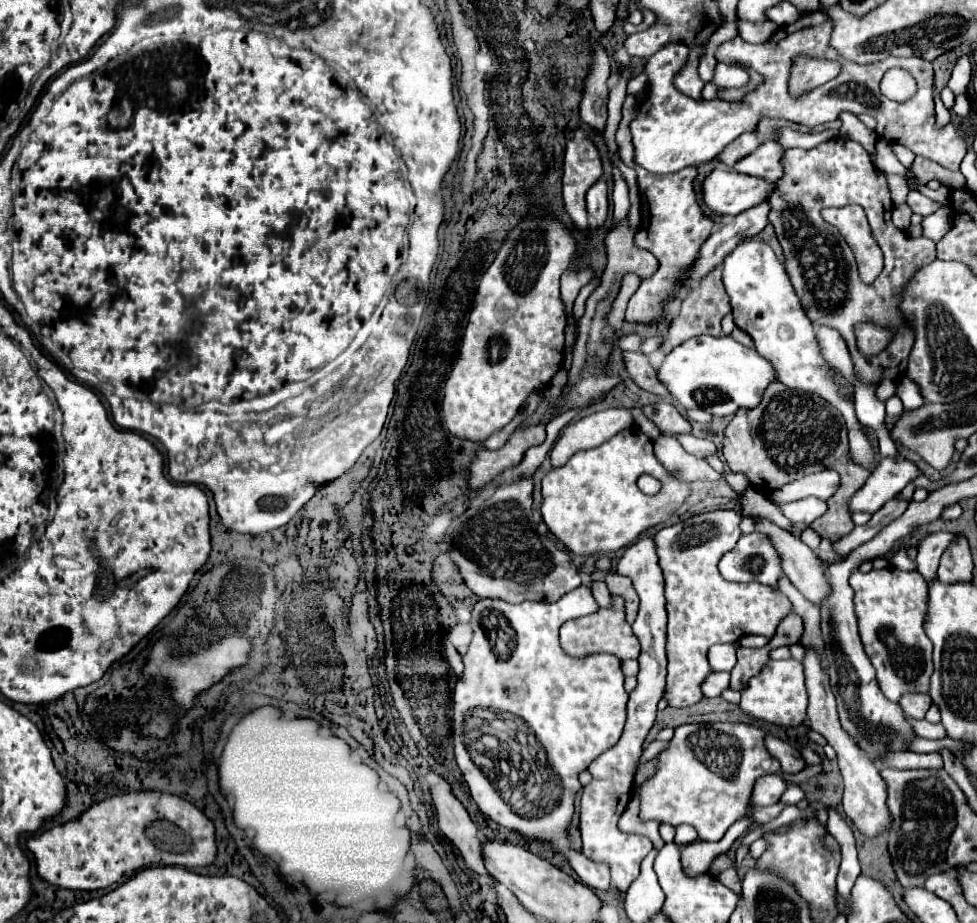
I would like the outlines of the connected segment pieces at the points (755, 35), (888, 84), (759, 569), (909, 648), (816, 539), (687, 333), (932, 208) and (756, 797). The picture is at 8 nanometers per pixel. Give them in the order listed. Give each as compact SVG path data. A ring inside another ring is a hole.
M739 19L739 35L747 43L765 43L773 37L775 31L777 31L777 25L771 23L769 19L765 19L763 23L747 23L747 21Z
M889 69L881 81L881 93L885 97L905 101L915 93L915 79L903 69Z
M761 531L741 535L737 545L721 557L719 571L727 581L757 581L773 589L783 575L779 553L771 537Z
M889 565L885 569L871 569L869 573L855 569L849 577L849 585L855 593L853 603L859 637L875 667L883 695L897 703L903 693L927 693L929 677L933 673L933 643L923 629L927 613L927 581L917 575L917 571L901 571Z
M810 526L804 530L800 538L808 547L814 551L818 549L821 541L820 535L813 531Z
M715 267L707 277L701 279L701 283L689 291L689 295L685 297L685 301L681 303L681 311L679 317L675 317L671 321L669 333L663 341L661 351L667 355L673 347L677 347L679 343L697 337L697 335L713 335L719 337L721 335L721 319L731 313L731 305L729 305L729 297L723 289L723 281L721 281L721 267Z
M911 191L909 197L907 197L907 205L913 209L913 213L919 213L919 215L925 217L925 215L935 213L939 207L951 207L951 197L947 197L947 199L943 201L943 205L941 205L941 203L937 203L937 201L927 199L927 197L921 195L919 191Z
M779 773L775 775L765 775L761 777L751 793L751 805L753 807L767 807L767 805L775 805L783 791L787 789L787 783L783 781L783 777Z

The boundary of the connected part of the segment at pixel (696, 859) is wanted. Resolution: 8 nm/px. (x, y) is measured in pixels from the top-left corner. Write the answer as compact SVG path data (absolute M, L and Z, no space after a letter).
M743 817L741 821L735 821L733 827L725 833L725 837L721 841L715 843L707 843L707 841L695 841L689 843L681 849L681 865L685 875L695 877L695 875L703 875L709 871L711 863L725 851L731 849L731 845L735 843L735 839L739 839L749 827L753 825L753 817Z

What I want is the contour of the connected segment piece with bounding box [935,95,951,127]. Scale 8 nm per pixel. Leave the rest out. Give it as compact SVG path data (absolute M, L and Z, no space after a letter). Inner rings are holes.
M935 95L935 113L937 113L937 127L943 127L943 125L947 125L949 123L949 111L943 107L943 103L941 103L941 99Z

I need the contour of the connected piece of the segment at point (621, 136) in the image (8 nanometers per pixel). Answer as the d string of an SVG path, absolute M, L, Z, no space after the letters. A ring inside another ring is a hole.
M627 95L623 103L623 121L617 129L617 145L621 161L637 171L637 183L641 193L641 229L635 235L635 243L643 249L649 249L659 259L659 269L649 279L643 279L639 289L633 293L627 305L625 321L633 325L657 325L669 311L665 301L673 297L675 301L681 301L681 279L687 271L687 267L695 261L695 255L699 253L699 247L705 243L707 235L713 231L713 221L703 213L693 181L697 177L697 167L683 167L683 171L671 173L671 175L651 175L649 171L643 171L643 167L635 167L633 157L633 143L631 143L631 131L629 123L637 115L637 101L633 95Z

